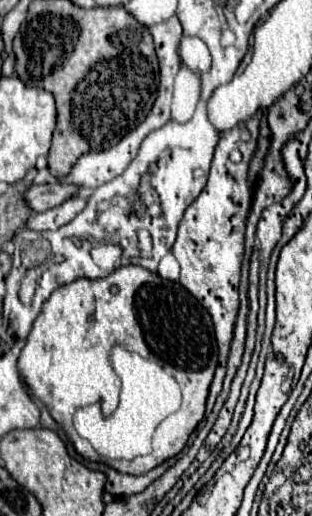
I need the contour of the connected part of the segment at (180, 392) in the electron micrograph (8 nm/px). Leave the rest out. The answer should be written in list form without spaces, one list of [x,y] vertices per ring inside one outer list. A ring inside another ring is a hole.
[[[139,265],[119,267],[103,279],[81,277],[67,285],[57,287],[51,293],[51,297],[43,303],[31,327],[27,343],[17,359],[19,375],[23,377],[31,393],[41,403],[45,403],[51,417],[59,425],[63,425],[69,441],[75,445],[75,451],[89,461],[101,461],[103,457],[133,459],[131,463],[109,463],[119,473],[129,475],[147,473],[165,459],[175,457],[185,447],[189,435],[205,415],[205,399],[209,393],[215,367],[217,367],[217,341],[211,315],[181,283],[165,281],[157,273],[151,273]]]

